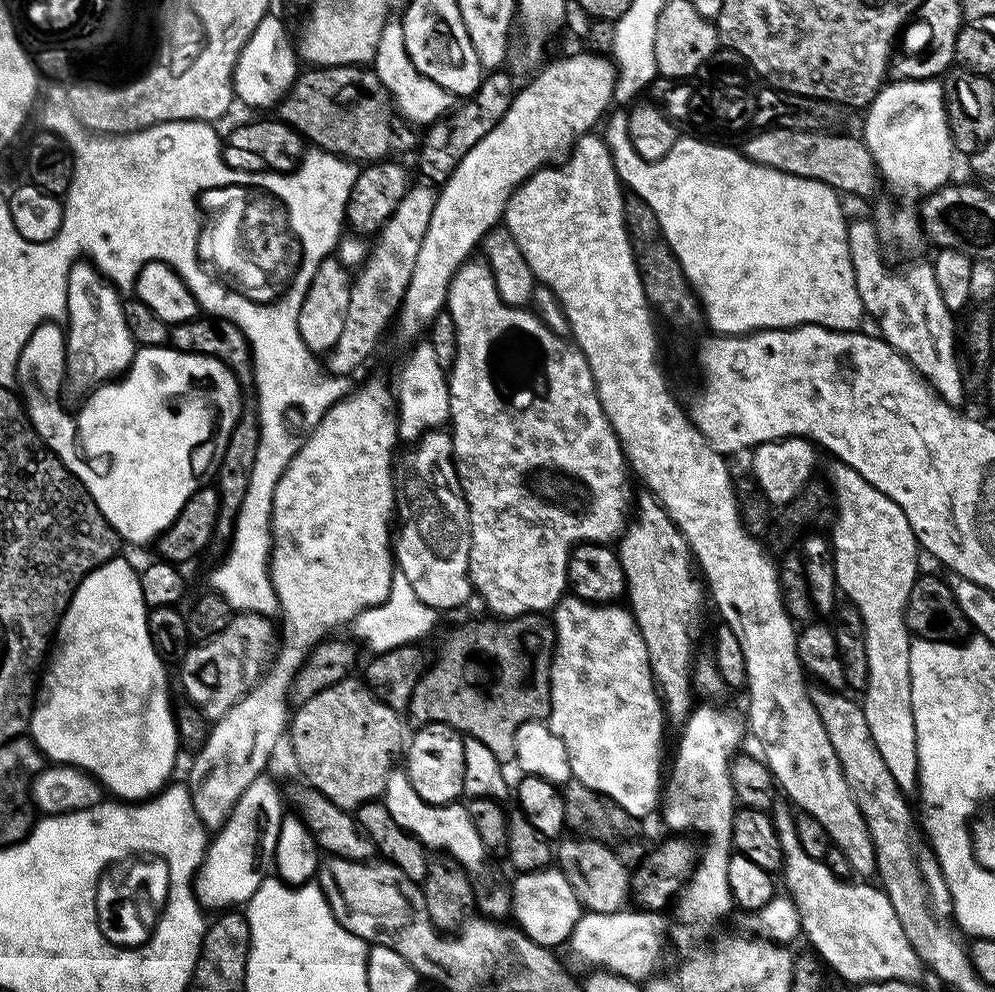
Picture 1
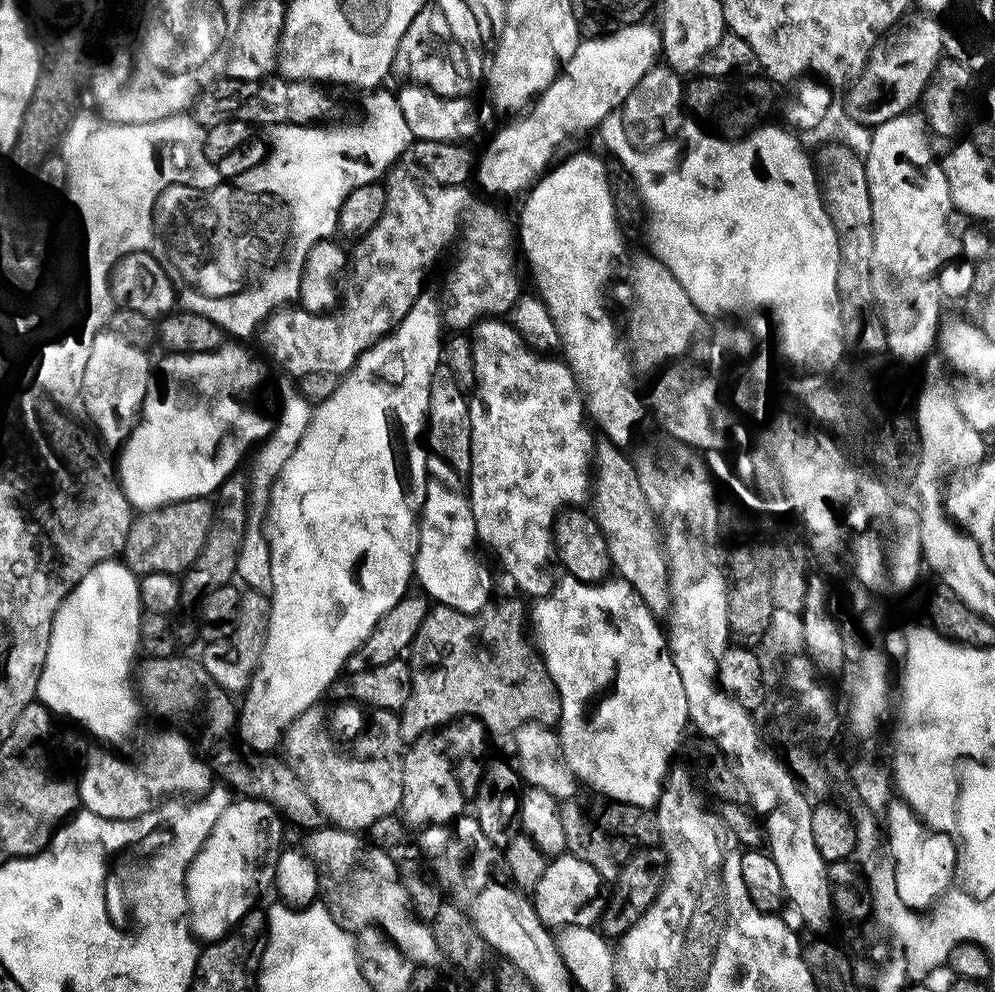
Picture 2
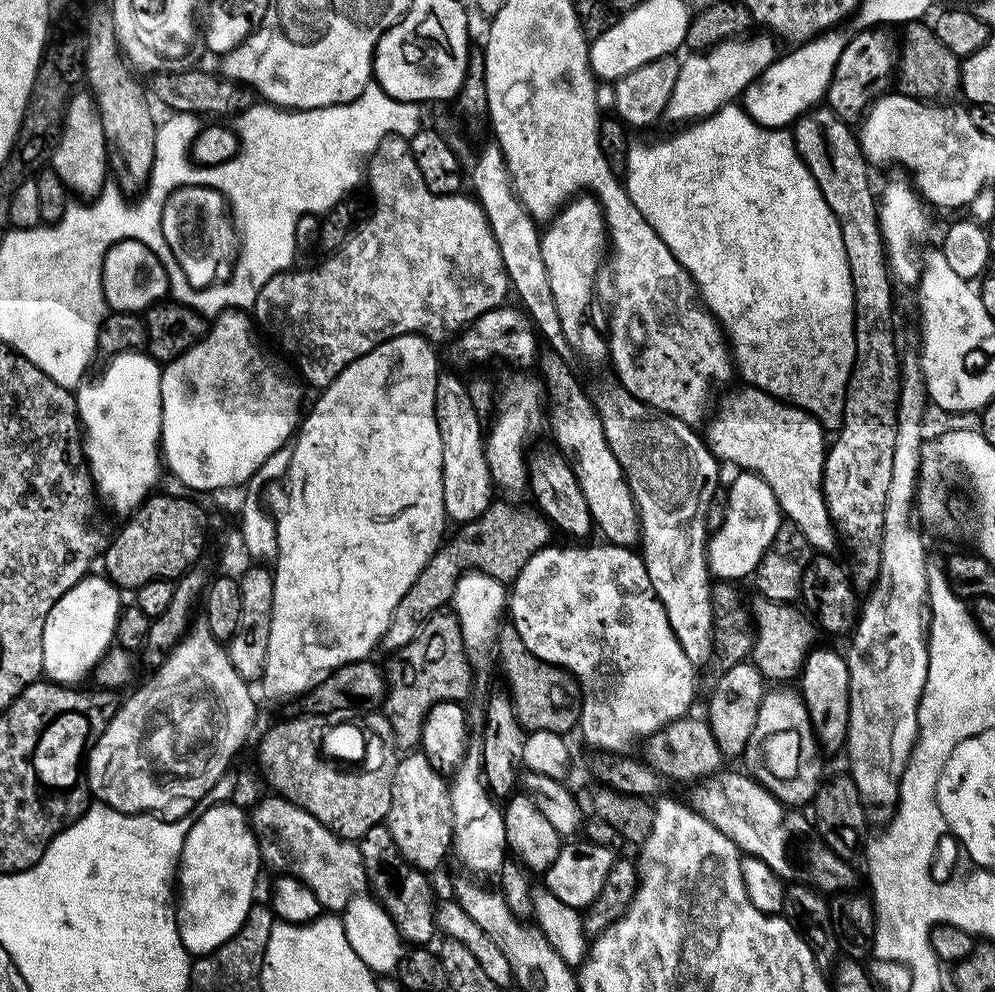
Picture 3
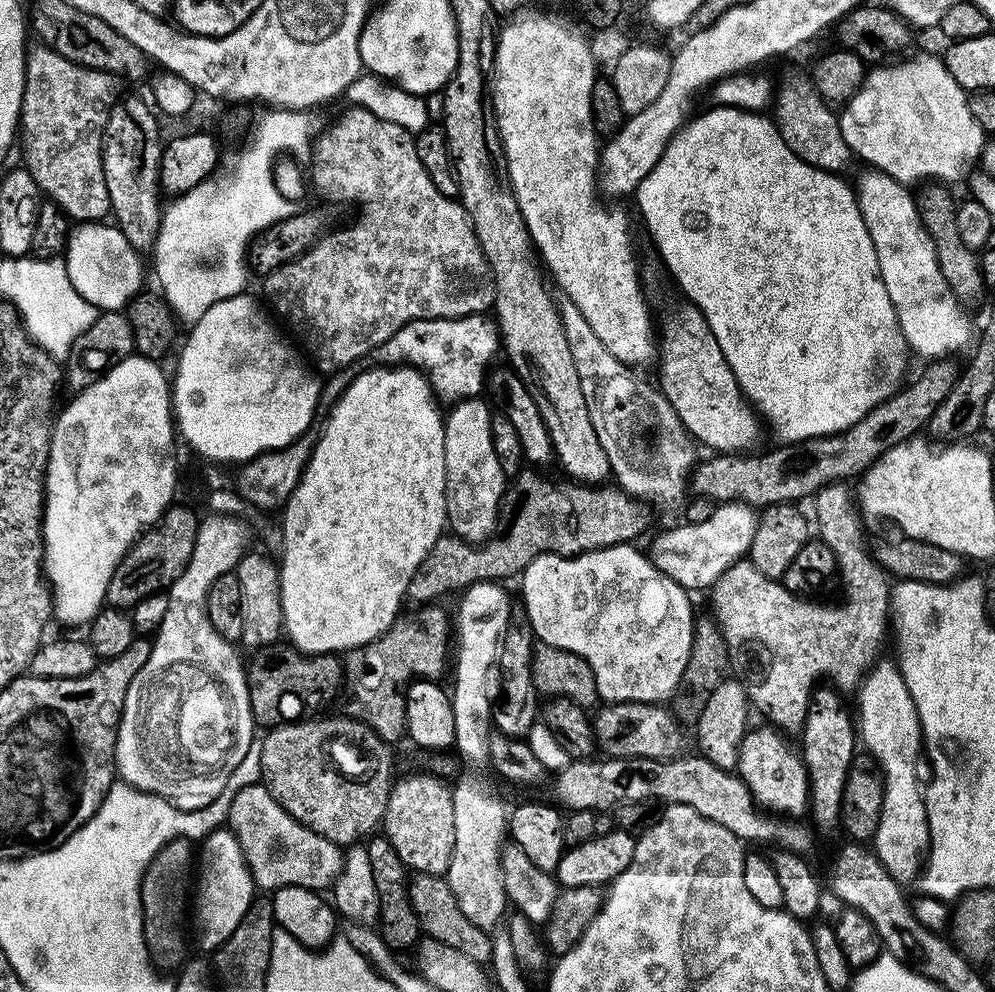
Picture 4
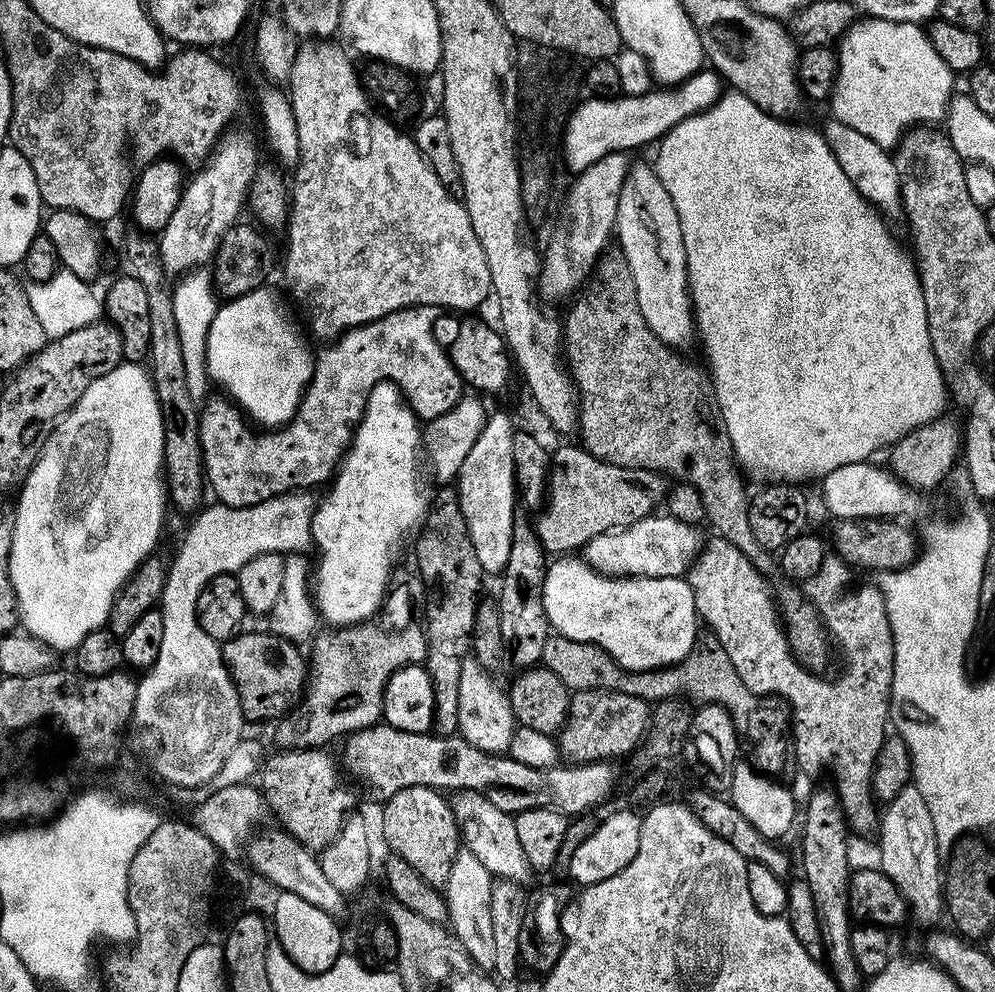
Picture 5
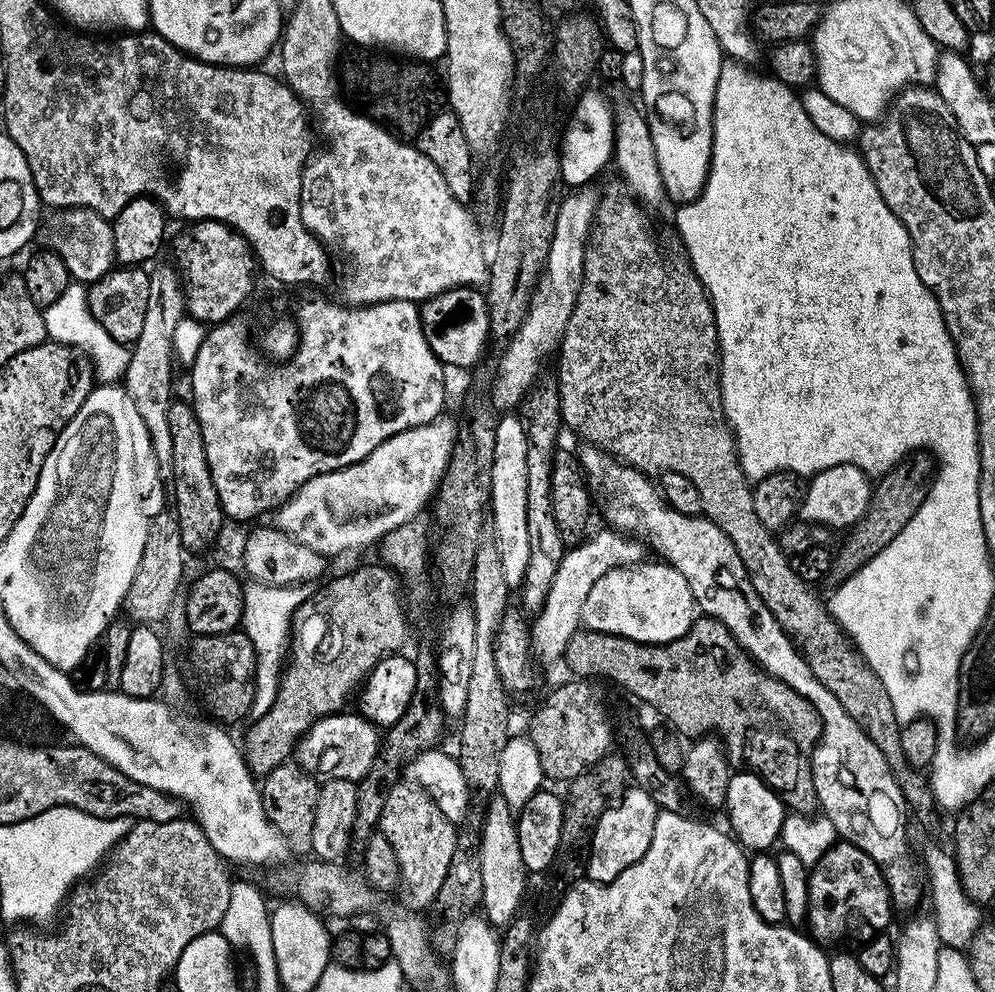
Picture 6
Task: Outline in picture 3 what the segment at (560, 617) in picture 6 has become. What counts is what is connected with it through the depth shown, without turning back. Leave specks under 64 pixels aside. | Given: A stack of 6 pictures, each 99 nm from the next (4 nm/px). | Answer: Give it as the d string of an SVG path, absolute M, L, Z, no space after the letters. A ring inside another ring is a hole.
M741 471L732 482L726 498L724 518L713 534L709 544L706 544L709 573L719 581L738 582L740 578L751 577L757 568L758 562L764 557L782 523L782 513L774 498L774 492L765 480L753 472Z

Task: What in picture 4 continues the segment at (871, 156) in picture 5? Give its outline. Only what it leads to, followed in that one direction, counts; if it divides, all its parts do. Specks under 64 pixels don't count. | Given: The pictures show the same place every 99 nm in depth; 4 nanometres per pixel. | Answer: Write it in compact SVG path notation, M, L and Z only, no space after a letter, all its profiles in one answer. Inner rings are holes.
M873 168L866 171L858 180L854 188L856 203L866 224L867 233L870 234L874 244L875 257L878 258L879 274L886 292L890 296L891 304L895 308L896 317L899 320L900 330L904 336L907 347L914 353L920 354L926 360L940 360L949 357L948 354L964 349L975 339L974 324L967 312L960 309L962 302L949 288L949 283L942 275L938 264L936 244L928 231L923 229L923 220L909 187L890 178L882 171Z

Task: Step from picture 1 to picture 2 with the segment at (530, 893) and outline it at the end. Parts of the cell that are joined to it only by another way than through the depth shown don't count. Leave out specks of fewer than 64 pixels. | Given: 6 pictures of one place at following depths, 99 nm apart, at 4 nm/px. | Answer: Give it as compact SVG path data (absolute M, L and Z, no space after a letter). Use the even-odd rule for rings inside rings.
M571 854L549 859L546 874L542 874L542 882L538 882L534 890L538 918L552 930L570 926L591 928L599 925L602 904L596 899L600 896L600 887L600 875L598 870L594 870L594 866L590 866L590 862L582 862L582 858Z

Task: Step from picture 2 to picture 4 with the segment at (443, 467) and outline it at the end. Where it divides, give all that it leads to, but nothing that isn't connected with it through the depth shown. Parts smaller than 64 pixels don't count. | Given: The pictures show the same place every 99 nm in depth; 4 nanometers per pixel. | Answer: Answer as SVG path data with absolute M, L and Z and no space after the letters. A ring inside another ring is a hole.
M472 397L460 401L448 410L444 422L448 524L455 535L475 544L486 542L494 533L500 500L508 485L507 475L492 470L492 410L483 400Z

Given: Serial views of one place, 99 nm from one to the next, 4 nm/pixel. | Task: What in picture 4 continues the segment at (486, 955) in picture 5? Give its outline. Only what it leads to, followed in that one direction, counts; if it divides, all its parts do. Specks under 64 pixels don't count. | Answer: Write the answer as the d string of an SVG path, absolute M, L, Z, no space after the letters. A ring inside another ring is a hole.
M462 780L453 787L454 804L454 848L444 875L462 914L478 926L490 932L503 919L508 908L505 884L501 874L501 850L507 833L508 812L503 804L482 783ZM504 840L504 841L503 841ZM496 925L496 926L495 926Z

